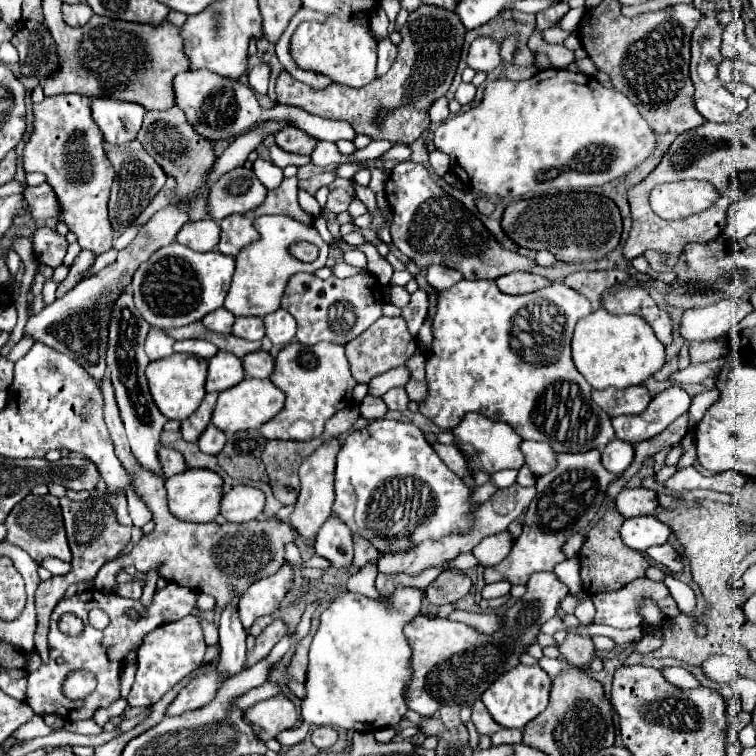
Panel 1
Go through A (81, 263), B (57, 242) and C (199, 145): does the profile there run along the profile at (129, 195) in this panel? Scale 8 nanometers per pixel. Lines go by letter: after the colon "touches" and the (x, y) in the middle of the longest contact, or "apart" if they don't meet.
A: apart
B: apart
C: touches (152, 157)

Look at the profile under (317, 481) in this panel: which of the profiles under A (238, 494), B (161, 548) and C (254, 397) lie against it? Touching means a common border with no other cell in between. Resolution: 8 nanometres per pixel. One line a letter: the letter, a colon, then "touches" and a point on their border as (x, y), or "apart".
A: apart
B: touches (294, 529)
C: apart

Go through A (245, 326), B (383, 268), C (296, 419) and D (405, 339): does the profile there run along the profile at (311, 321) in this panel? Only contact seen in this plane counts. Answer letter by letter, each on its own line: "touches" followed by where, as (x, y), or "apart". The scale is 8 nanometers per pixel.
A: apart
B: touches (376, 278)
C: touches (318, 342)
D: touches (364, 331)

